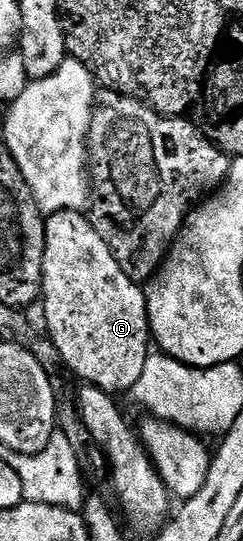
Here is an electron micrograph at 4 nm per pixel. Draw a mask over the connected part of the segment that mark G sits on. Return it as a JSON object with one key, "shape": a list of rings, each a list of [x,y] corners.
{"shape":[[[58,211],[47,215],[45,222],[47,228],[41,304],[43,319],[47,322],[46,334],[51,336],[53,345],[57,345],[63,366],[72,376],[80,375],[84,384],[99,387],[103,391],[129,393],[141,378],[145,361],[153,347],[146,290],[121,273],[117,257],[113,257],[109,245],[105,245],[101,233],[93,229],[90,218],[83,211]]]}

